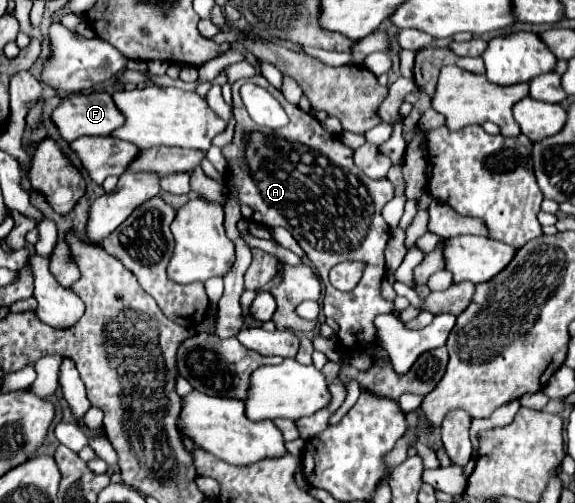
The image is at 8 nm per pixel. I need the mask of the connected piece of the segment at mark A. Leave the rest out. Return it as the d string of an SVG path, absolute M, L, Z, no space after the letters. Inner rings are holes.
M262 75L238 79L232 83L236 133L234 141L224 147L224 157L232 161L242 217L264 227L284 227L306 251L314 269L324 283L324 315L340 327L338 339L344 351L366 349L376 341L372 319L380 313L398 315L392 301L380 297L380 283L386 275L384 247L388 241L388 225L382 219L382 207L394 197L394 185L388 179L370 179L354 165L354 153L338 135L328 133L314 115L288 103ZM252 81L268 89L284 107L290 123L276 131L264 131L256 125L240 99L242 83ZM342 261L368 263L354 291L344 293L330 285L328 271Z

